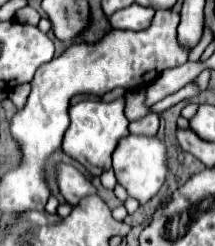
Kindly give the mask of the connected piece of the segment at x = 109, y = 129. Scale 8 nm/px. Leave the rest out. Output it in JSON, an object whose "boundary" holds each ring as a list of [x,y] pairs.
{"boundary":[[[124,99],[118,103],[94,103],[94,101],[80,101],[70,107],[70,127],[64,135],[62,151],[76,159],[78,163],[86,165],[92,175],[102,175],[102,171],[110,169],[112,153],[122,137],[128,135],[128,119],[124,115]]]}

